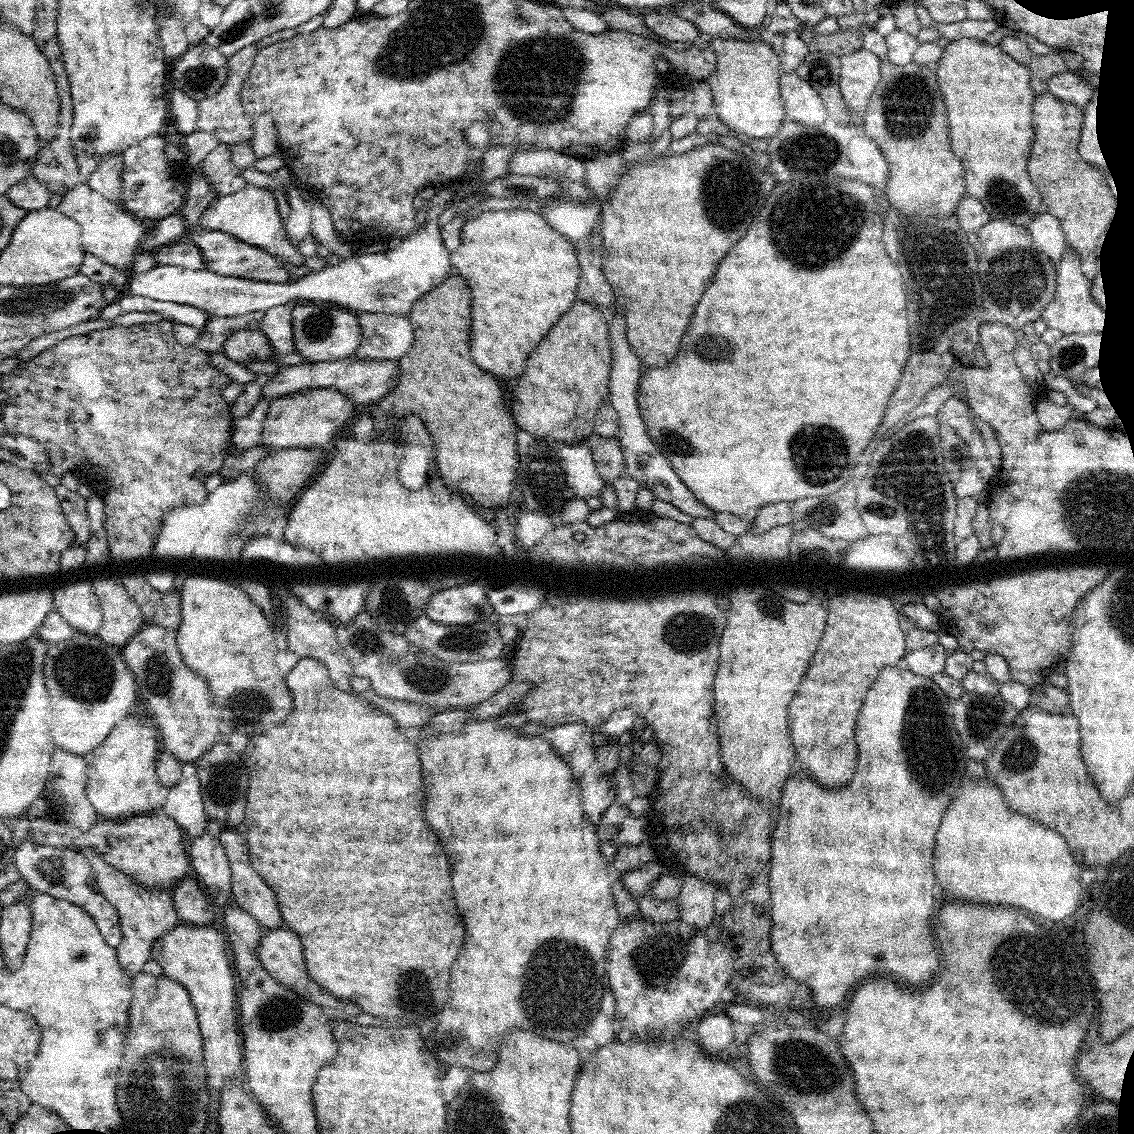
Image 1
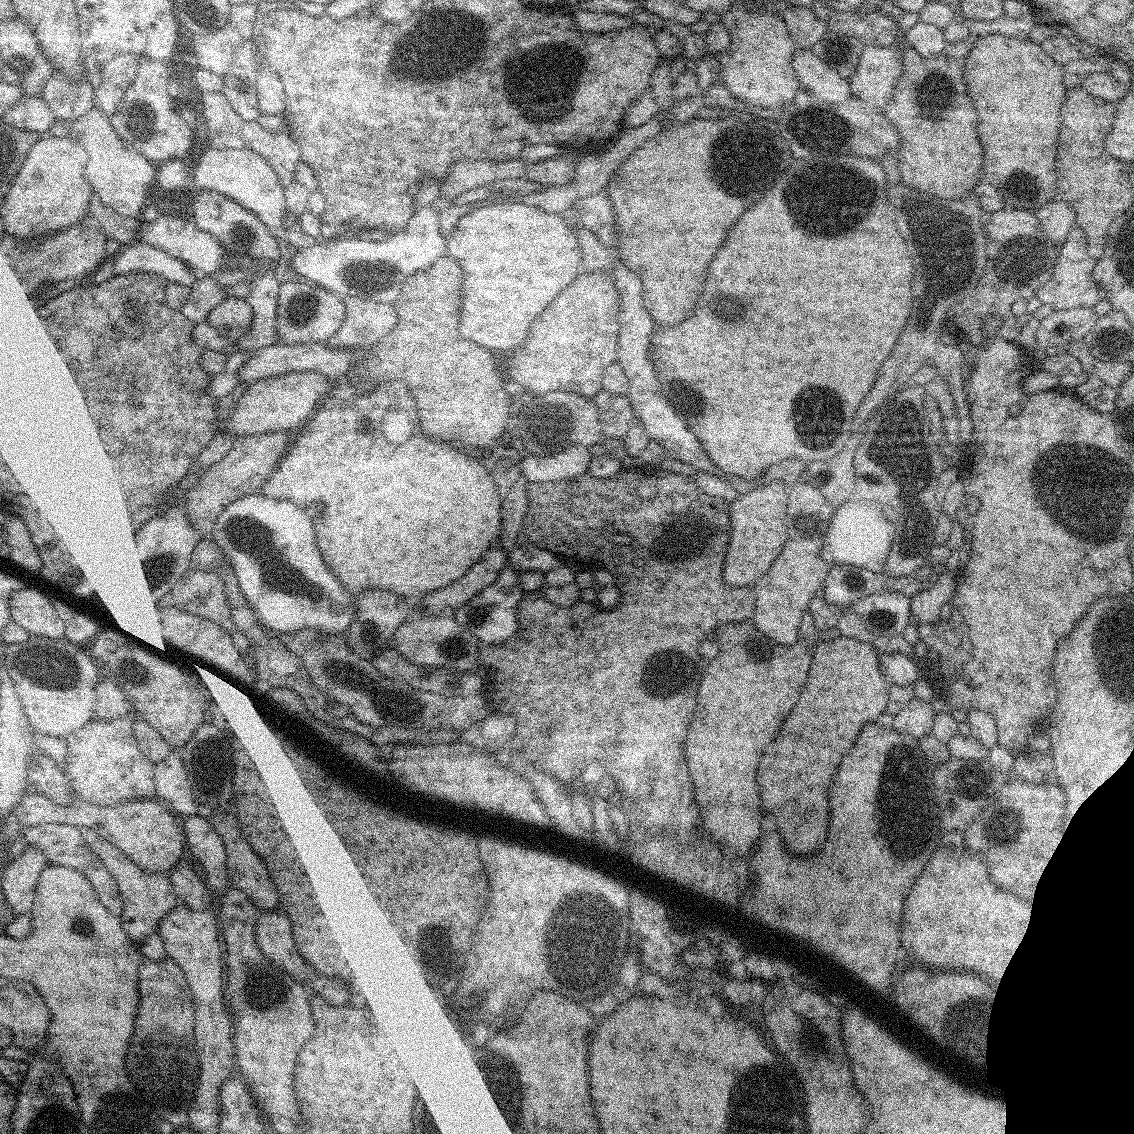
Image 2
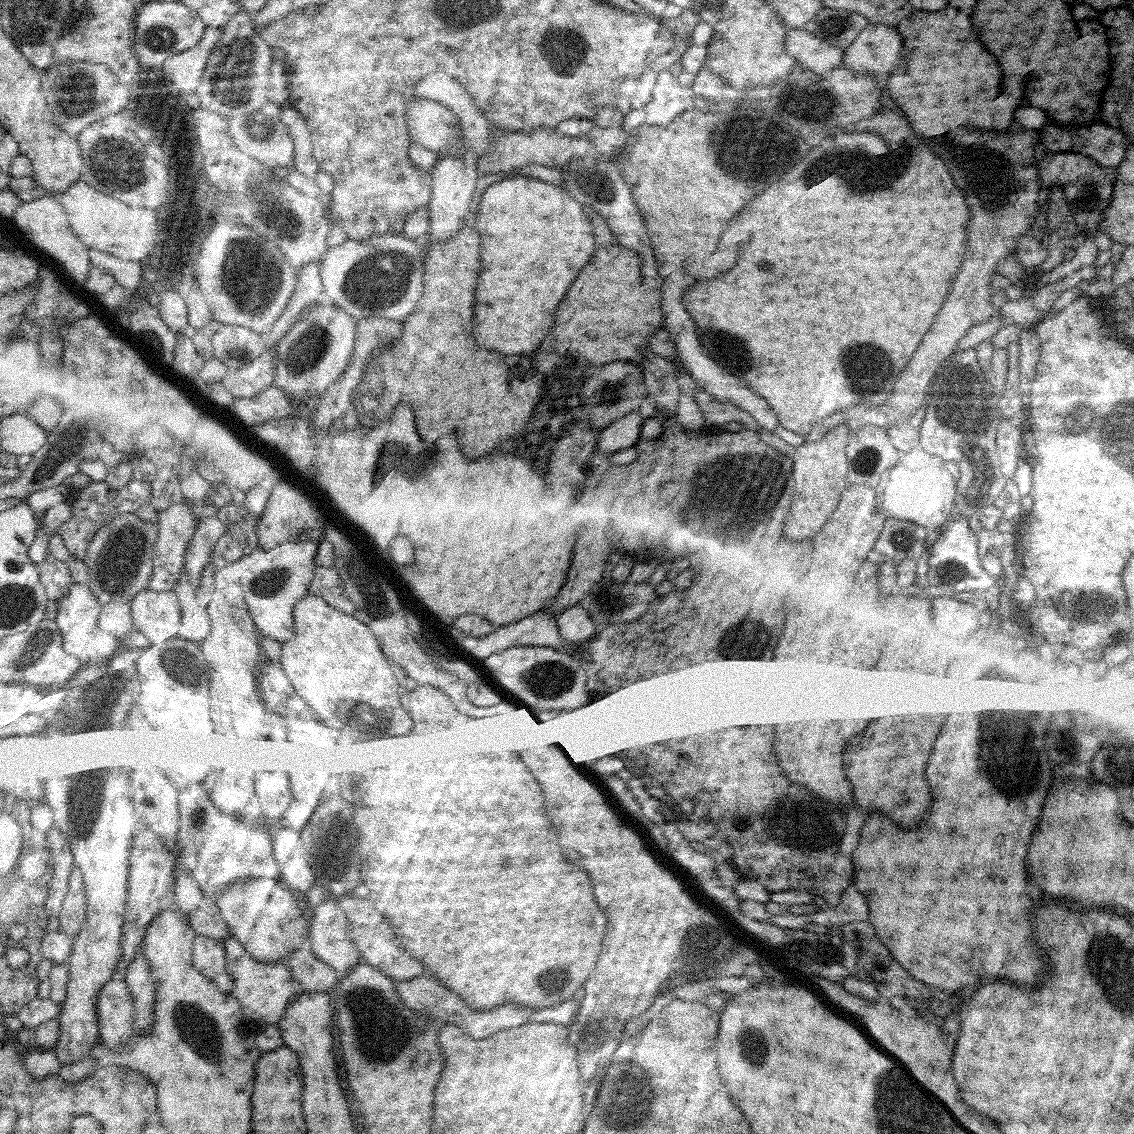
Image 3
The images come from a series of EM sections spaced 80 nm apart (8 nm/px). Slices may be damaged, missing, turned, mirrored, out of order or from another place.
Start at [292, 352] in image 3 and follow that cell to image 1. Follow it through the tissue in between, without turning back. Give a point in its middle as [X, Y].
[321, 334]

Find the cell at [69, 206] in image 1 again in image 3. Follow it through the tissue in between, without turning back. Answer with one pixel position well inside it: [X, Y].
[101, 222]

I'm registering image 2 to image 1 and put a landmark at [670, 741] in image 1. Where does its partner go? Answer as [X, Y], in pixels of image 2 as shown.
[640, 800]

